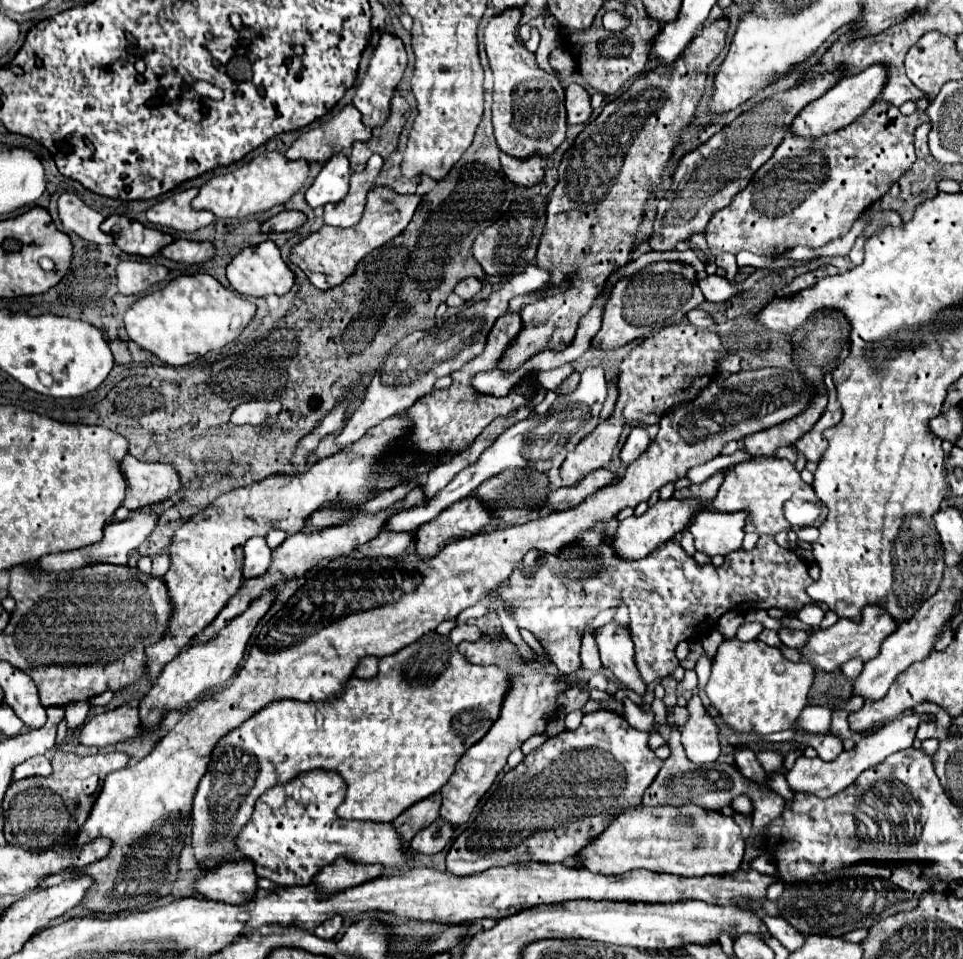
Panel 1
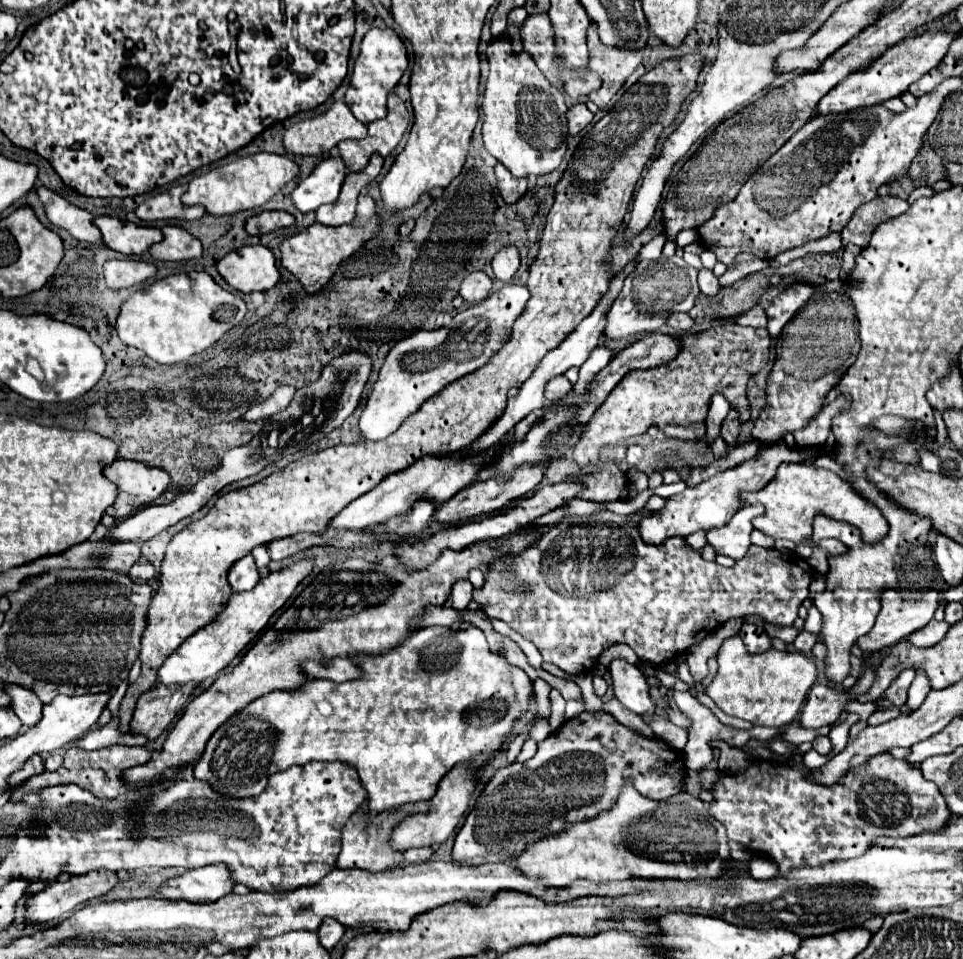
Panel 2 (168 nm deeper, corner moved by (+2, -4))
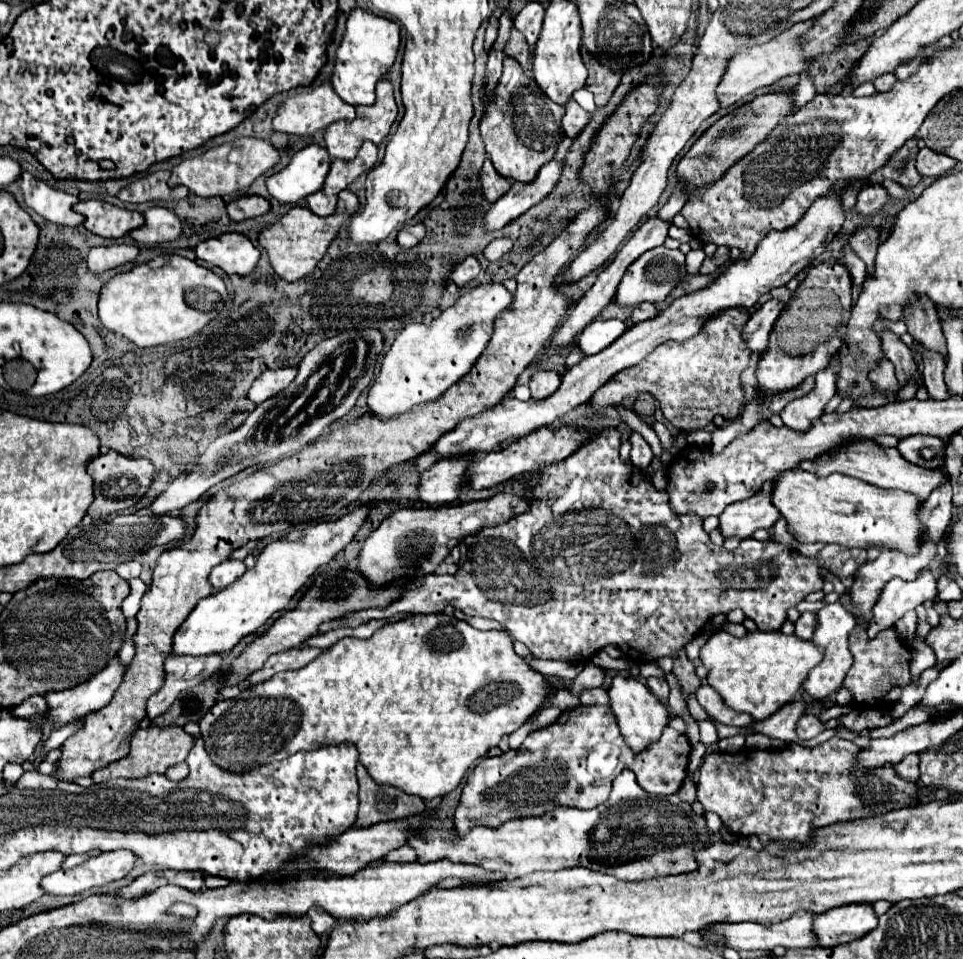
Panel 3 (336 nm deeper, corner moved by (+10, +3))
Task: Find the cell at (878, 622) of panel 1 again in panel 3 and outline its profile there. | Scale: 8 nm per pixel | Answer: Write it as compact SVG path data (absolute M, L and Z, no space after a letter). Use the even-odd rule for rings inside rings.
M923 570L917 574L913 582L905 582L901 578L889 580L875 606L873 606L873 618L867 628L867 636L875 638L879 632L893 628L893 624L903 618L905 612L915 610L923 602L937 596L937 580L929 570Z

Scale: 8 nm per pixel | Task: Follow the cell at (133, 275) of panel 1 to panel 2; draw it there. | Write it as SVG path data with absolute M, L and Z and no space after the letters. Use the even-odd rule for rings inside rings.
M111 259L103 265L103 273L109 289L123 289L153 279L157 267L153 263L145 263L137 259Z

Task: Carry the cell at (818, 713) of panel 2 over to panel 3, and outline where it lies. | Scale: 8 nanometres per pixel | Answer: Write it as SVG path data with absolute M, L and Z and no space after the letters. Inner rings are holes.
M793 700L787 706L783 706L779 712L775 712L771 718L767 718L763 722L753 722L753 728L761 734L779 738L783 742L799 742L799 738L795 734L795 726L807 708L809 708L807 702Z

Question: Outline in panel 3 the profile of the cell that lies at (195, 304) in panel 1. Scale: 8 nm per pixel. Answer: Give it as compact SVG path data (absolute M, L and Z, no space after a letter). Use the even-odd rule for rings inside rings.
M155 256L153 260L111 278L99 296L99 318L115 334L129 338L139 348L179 342L203 330L229 300L223 280L183 256Z

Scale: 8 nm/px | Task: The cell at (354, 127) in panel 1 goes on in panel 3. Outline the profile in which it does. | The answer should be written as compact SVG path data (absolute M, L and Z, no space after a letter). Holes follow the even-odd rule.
M329 82L317 86L313 92L309 94L297 94L297 96L289 96L277 110L277 116L273 118L273 128L277 132L287 132L287 134L297 134L297 136L313 136L317 130L325 130L329 124L345 120L345 122L353 122L355 118L355 108L347 102L343 102L333 86Z

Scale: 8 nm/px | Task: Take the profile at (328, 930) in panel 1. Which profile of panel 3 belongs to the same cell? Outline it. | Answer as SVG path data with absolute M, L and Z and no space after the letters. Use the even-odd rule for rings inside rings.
M311 910L311 912L307 912L307 916L311 918L311 926L313 926L315 934L319 934L319 936L329 932L335 926L335 922L337 922L327 912L323 912L323 910Z

